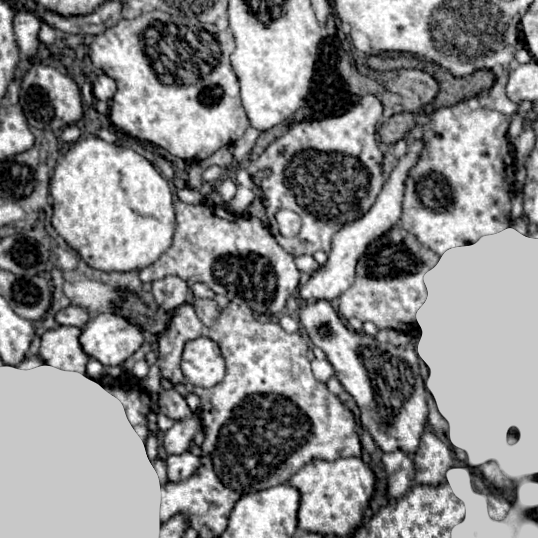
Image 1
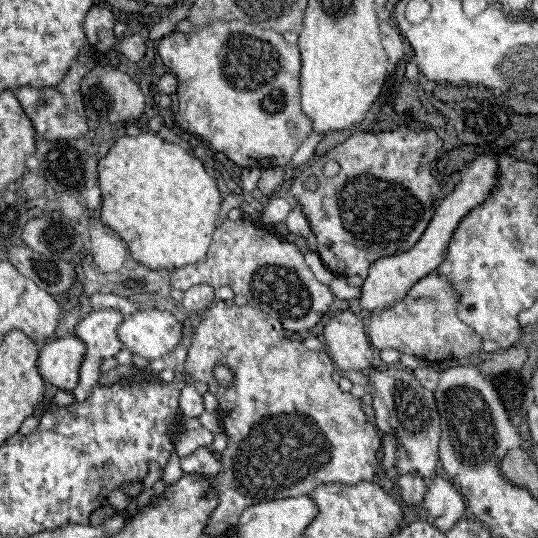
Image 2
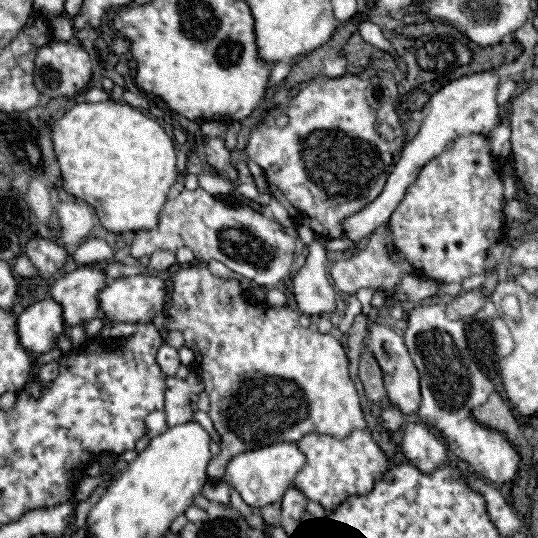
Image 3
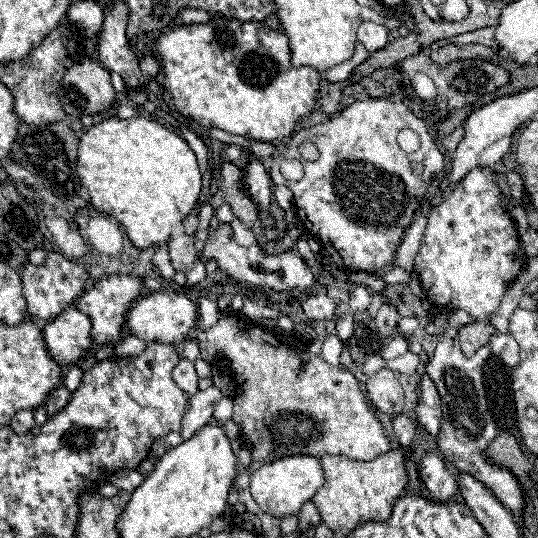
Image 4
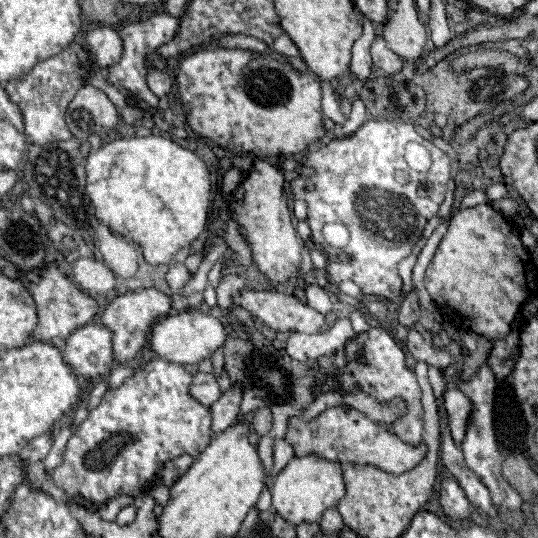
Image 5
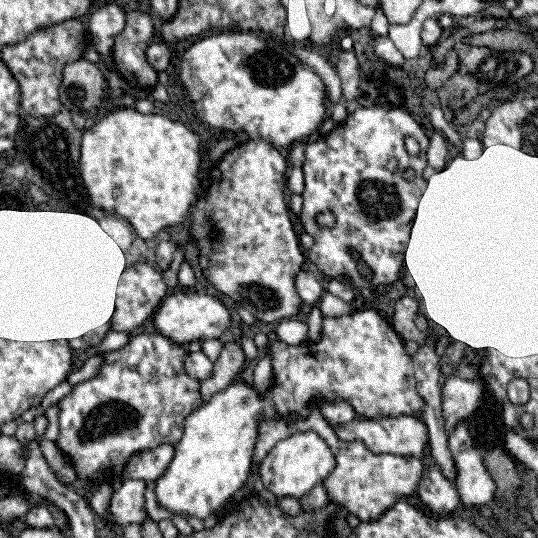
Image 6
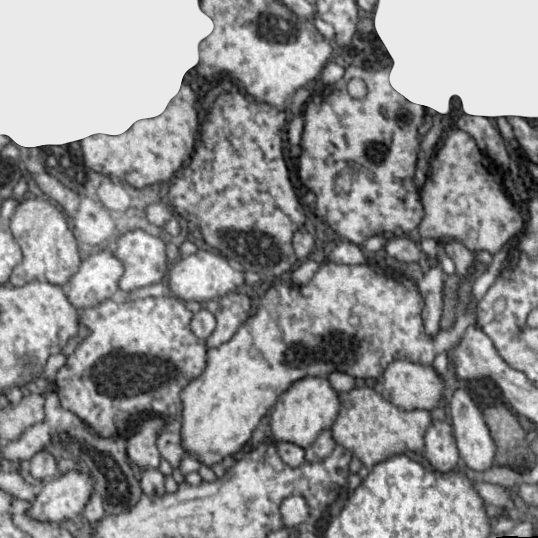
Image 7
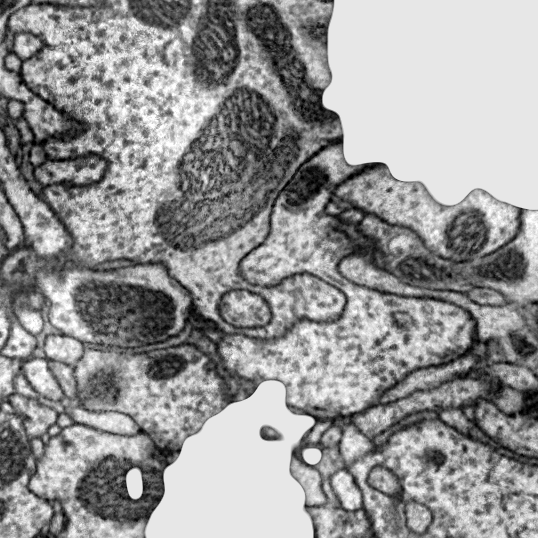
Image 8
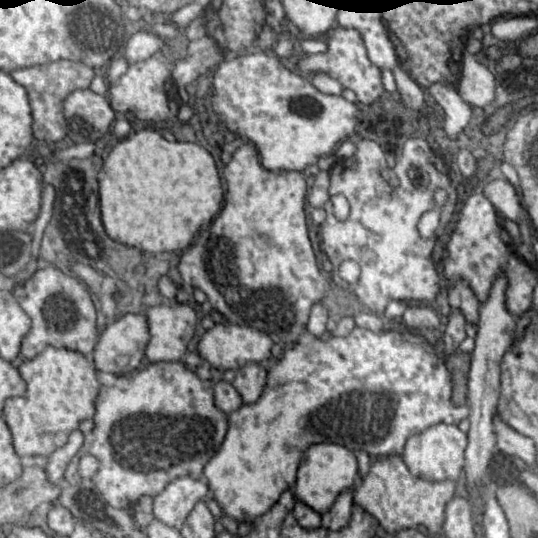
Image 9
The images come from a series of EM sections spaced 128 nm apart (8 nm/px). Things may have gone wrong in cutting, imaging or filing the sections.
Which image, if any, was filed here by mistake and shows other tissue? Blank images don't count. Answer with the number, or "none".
8

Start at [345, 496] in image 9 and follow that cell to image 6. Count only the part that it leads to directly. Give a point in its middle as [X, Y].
[318, 499]

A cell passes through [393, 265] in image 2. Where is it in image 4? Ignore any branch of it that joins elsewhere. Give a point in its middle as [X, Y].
[489, 131]

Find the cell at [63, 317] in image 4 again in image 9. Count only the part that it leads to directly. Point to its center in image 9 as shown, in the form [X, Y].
[122, 346]

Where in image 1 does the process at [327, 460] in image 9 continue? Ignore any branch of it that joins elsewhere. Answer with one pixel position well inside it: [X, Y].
[260, 523]

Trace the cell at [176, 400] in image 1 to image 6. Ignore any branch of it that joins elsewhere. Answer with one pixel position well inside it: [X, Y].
[198, 366]

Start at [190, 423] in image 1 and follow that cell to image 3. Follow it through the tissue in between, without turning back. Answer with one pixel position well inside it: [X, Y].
[156, 423]

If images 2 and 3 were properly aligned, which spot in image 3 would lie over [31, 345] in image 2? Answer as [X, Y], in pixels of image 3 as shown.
[0, 321]

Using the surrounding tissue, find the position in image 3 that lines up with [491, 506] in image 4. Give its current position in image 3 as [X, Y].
[477, 477]

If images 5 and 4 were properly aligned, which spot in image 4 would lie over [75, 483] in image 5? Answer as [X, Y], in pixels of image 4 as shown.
[59, 460]

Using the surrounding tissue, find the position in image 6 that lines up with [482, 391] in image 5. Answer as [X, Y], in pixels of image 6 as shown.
[468, 378]

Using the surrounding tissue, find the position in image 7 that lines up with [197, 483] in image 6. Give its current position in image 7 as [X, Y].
[202, 442]

